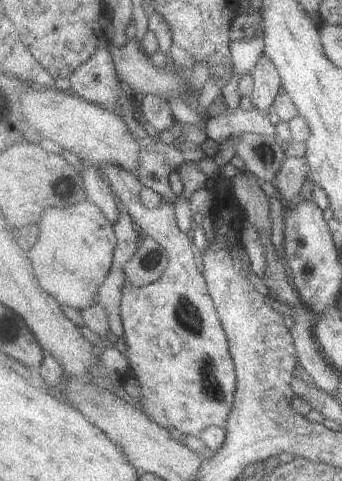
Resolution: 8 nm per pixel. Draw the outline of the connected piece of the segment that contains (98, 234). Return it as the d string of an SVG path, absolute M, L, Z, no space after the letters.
M91 201L76 203L68 209L48 209L40 225L40 241L30 259L36 267L40 285L62 305L80 312L93 307L99 290L113 269L117 249L115 226Z

